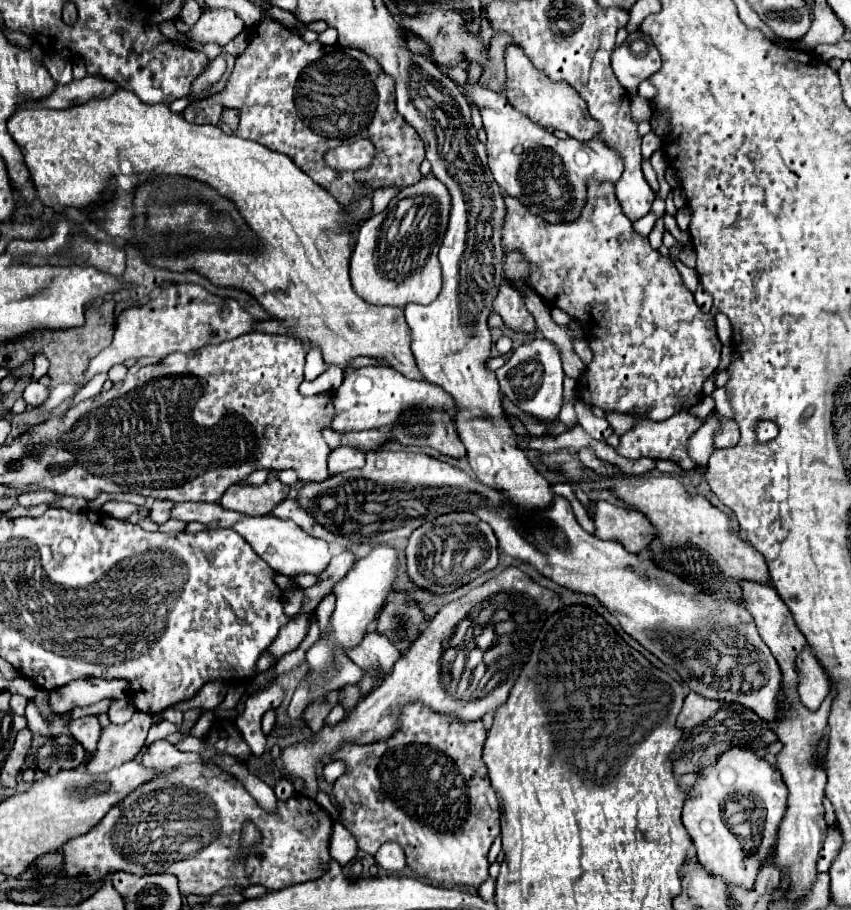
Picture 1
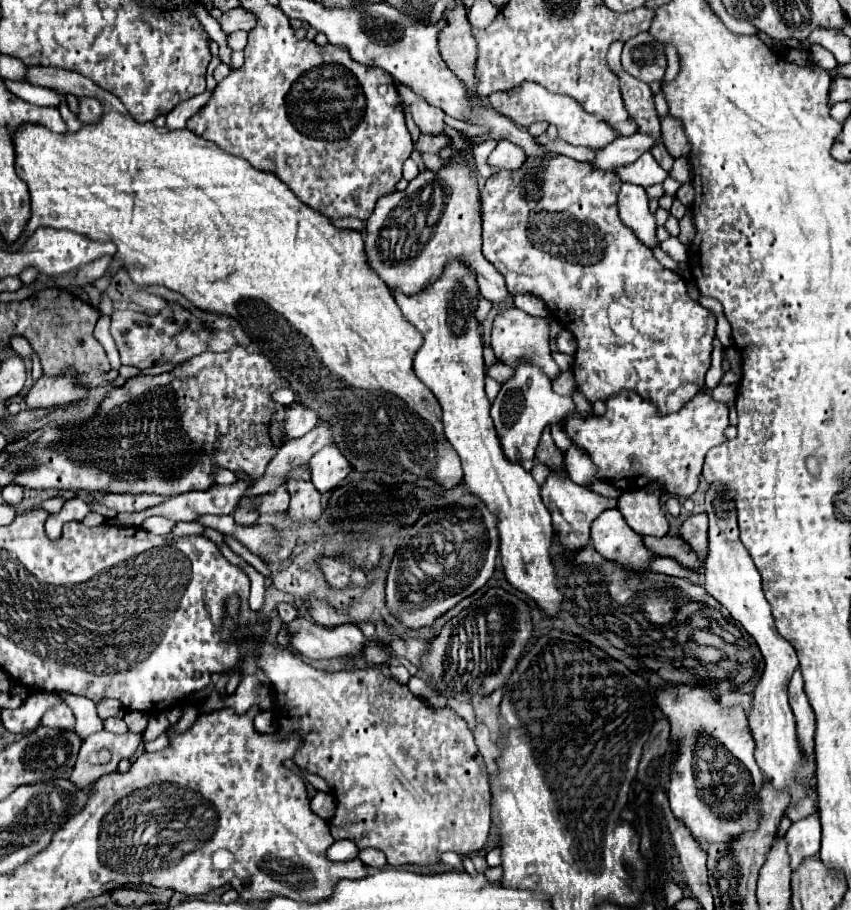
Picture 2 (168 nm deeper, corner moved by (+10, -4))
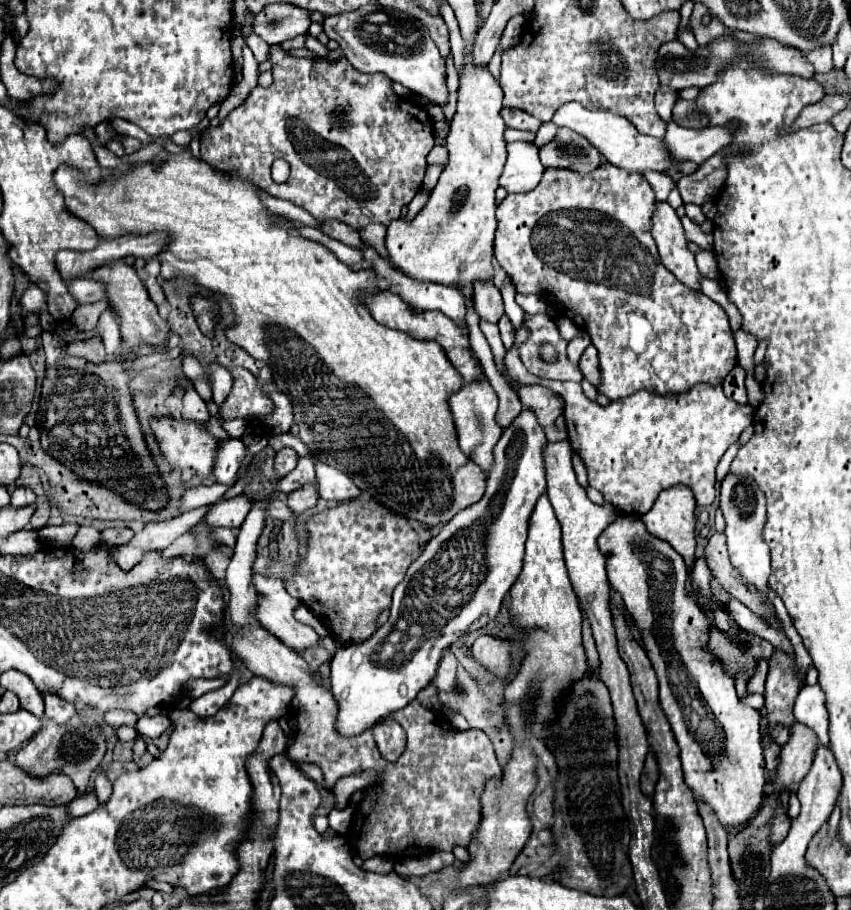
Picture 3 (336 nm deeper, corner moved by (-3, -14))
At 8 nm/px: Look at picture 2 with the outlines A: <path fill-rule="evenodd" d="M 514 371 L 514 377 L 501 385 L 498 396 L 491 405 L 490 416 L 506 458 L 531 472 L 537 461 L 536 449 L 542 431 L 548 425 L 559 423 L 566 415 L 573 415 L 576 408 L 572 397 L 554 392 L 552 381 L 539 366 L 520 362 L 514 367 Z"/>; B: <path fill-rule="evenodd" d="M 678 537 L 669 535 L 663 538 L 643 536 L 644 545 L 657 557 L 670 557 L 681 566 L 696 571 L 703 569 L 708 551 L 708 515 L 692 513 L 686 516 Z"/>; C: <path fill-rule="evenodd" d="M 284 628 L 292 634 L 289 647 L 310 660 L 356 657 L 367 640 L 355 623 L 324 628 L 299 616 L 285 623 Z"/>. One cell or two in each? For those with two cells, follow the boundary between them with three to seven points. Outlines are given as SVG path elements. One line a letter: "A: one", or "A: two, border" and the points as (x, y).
A: one
B: two, border (678, 535), (689, 545), (702, 562)
C: one

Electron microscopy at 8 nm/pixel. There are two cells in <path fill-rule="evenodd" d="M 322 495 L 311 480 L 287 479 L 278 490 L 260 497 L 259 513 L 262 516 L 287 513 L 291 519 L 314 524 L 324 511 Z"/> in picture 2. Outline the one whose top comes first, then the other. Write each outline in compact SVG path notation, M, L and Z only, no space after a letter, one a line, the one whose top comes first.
M287 479L287 492L290 493L290 504L287 515L303 523L314 524L323 513L322 493L314 487L311 480Z
M282 485L278 490L260 497L259 513L262 516L276 513L287 513L290 499L290 493L287 492L286 485Z

